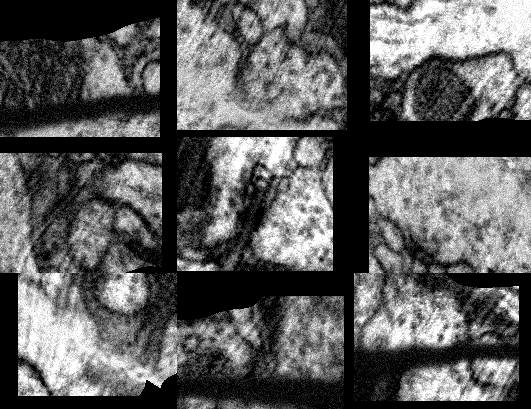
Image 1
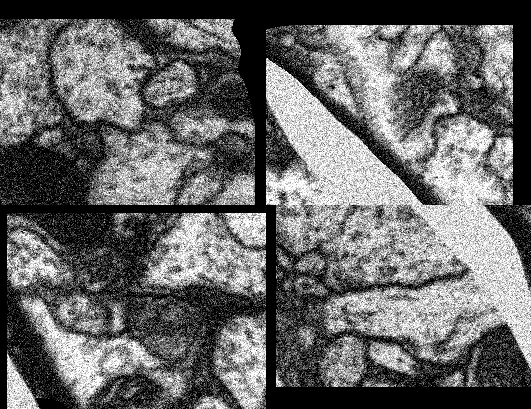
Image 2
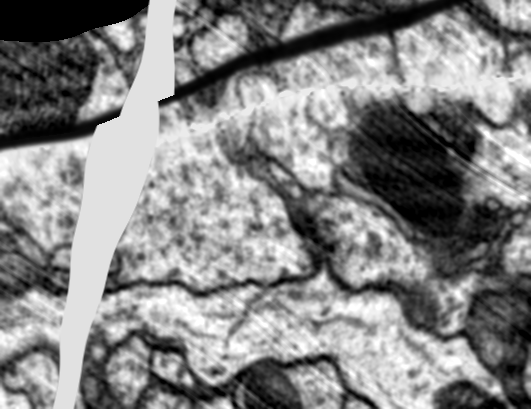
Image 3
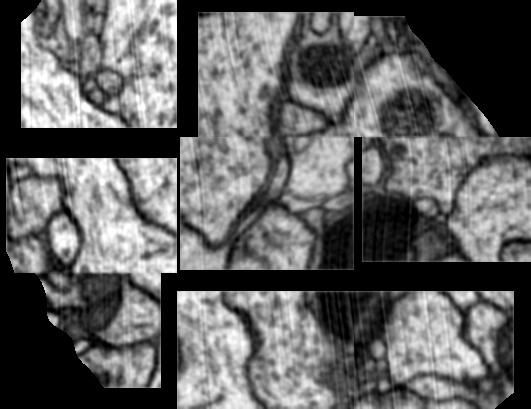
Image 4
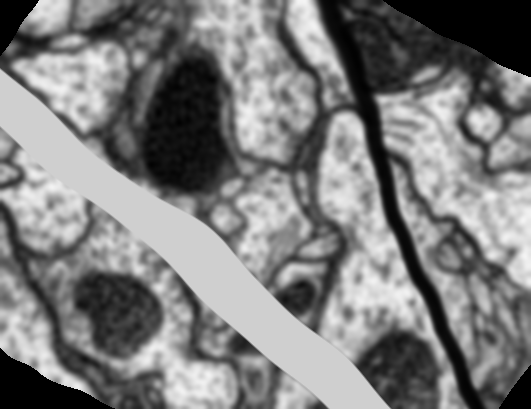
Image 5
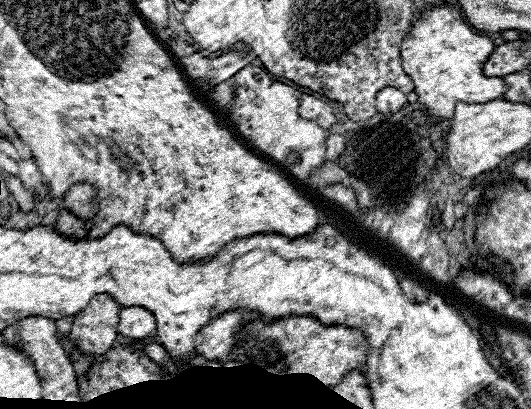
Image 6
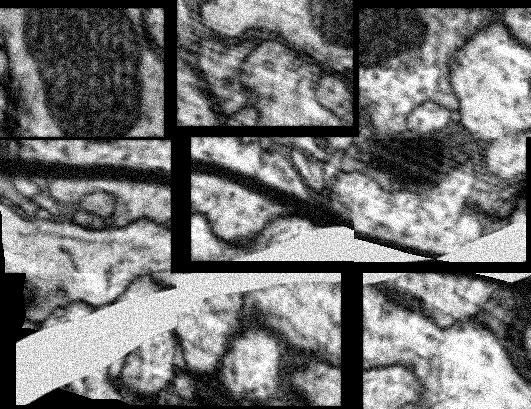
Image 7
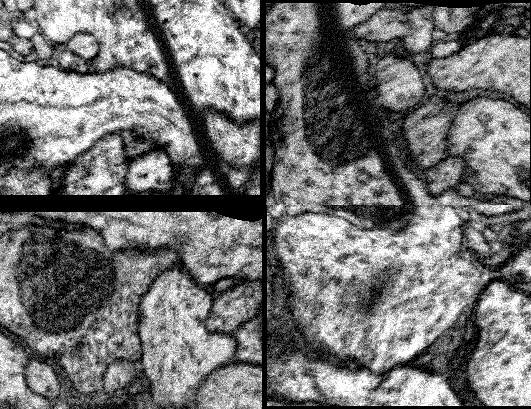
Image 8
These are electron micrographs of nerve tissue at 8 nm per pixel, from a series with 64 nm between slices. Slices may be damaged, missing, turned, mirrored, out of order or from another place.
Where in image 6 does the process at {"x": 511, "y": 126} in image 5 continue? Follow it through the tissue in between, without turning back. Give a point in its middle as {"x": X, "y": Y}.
{"x": 96, "y": 328}

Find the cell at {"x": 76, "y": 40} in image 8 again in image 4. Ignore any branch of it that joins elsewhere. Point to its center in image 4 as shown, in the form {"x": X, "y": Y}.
{"x": 109, "y": 82}

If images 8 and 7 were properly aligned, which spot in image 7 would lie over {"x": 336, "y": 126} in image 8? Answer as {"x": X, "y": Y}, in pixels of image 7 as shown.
{"x": 86, "y": 101}

